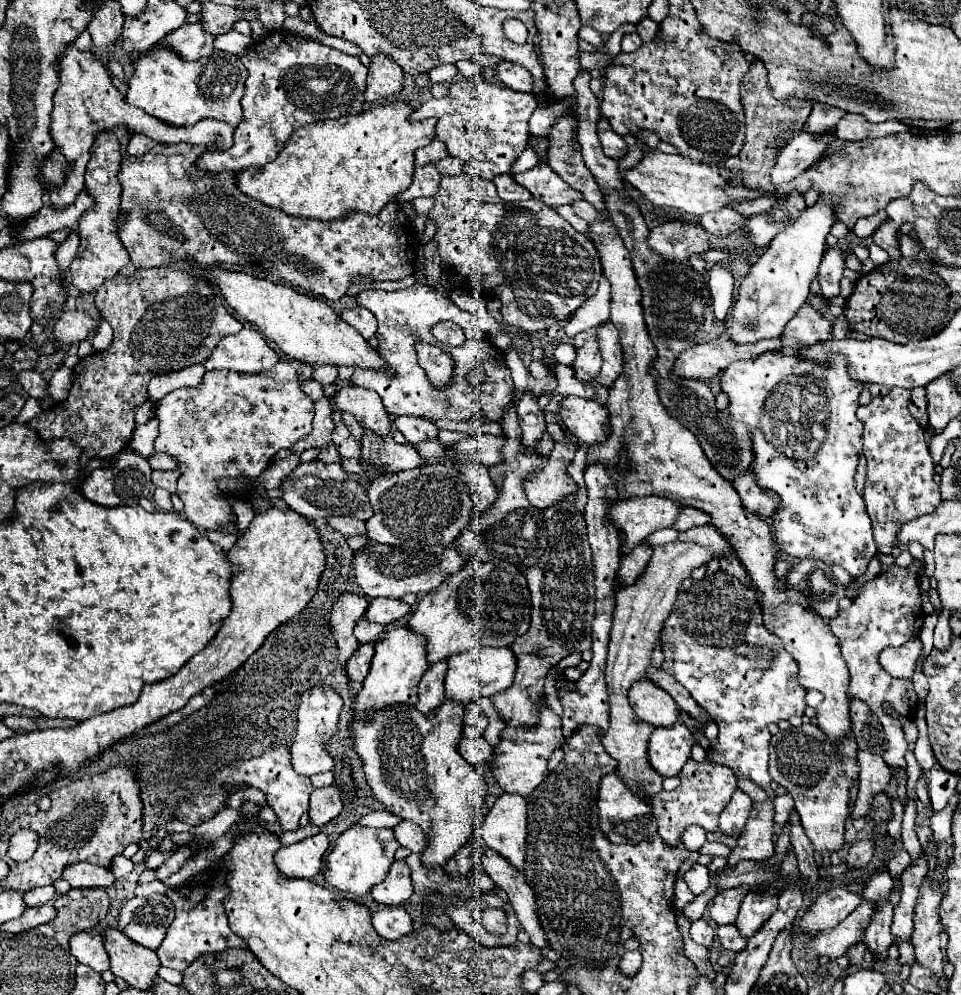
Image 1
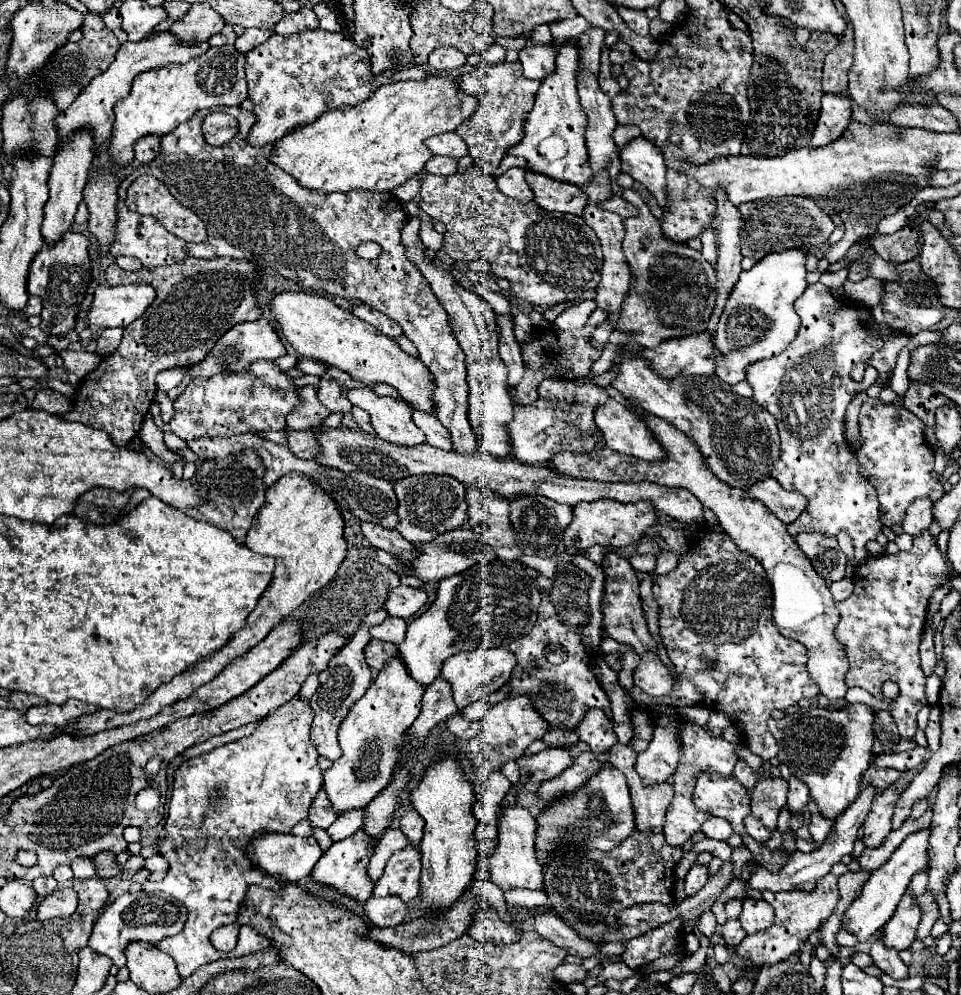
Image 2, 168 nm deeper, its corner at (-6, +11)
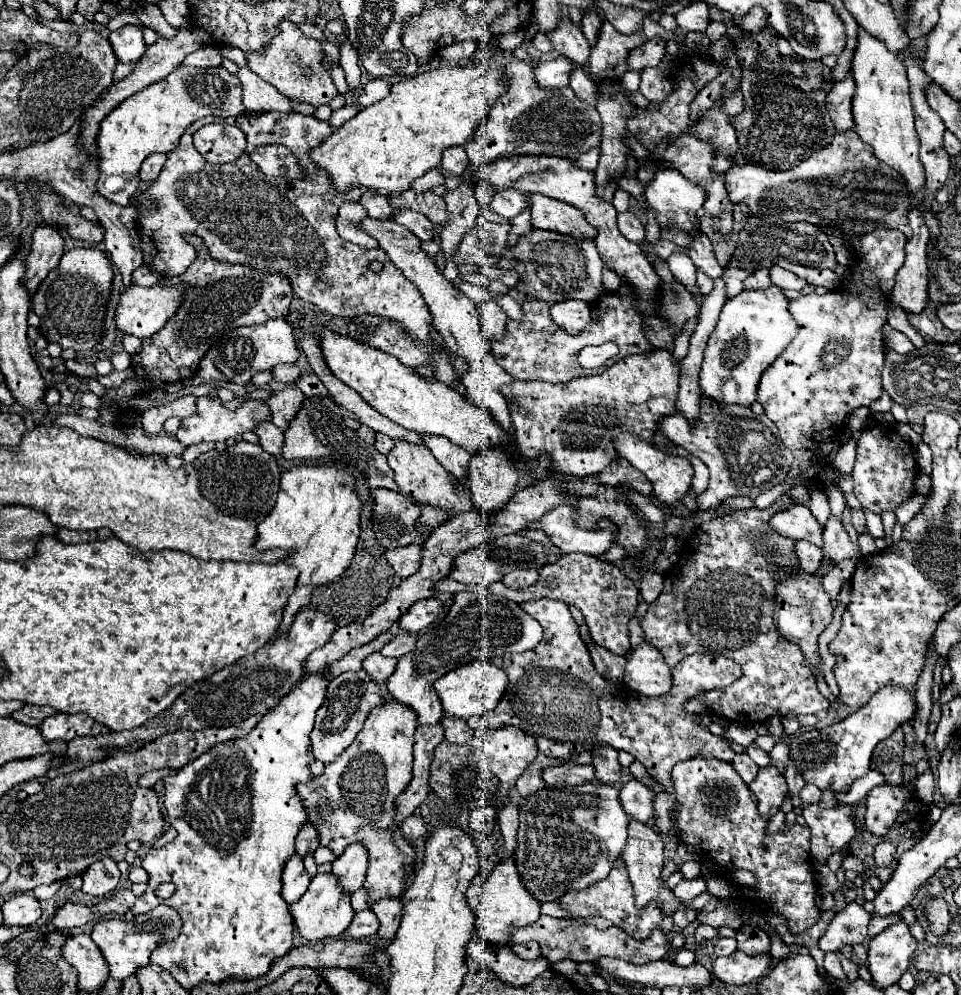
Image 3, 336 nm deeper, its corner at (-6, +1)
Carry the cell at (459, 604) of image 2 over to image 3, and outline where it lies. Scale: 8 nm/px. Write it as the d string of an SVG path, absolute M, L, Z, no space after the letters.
M459 592L455 604L441 624L425 632L411 654L399 658L395 672L387 680L391 698L417 714L417 726L433 726L441 720L443 708L433 690L433 682L453 668L475 660L489 660L507 652L525 652L541 642L541 626L515 602L489 602L489 594Z

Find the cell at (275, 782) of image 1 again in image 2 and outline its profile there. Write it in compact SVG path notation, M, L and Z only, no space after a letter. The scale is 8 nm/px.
M293 698L291 702L279 706L275 712L271 712L265 720L259 722L257 730L241 738L237 742L219 746L207 754L201 754L197 758L191 758L179 766L175 772L175 784L173 784L173 796L169 802L169 812L165 818L167 836L161 840L161 854L169 860L169 872L167 878L161 882L145 882L145 892L165 892L177 900L181 900L187 908L187 922L185 928L161 940L157 948L165 954L169 954L181 978L191 976L199 966L221 960L221 958L241 958L259 950L269 948L269 942L265 936L259 936L255 930L249 930L249 926L239 928L239 940L237 946L225 954L213 948L209 936L215 928L233 924L237 920L239 906L245 898L249 884L259 884L263 888L279 890L277 882L269 876L263 876L259 868L245 856L245 846L251 840L253 834L265 830L265 832L291 832L291 828L307 818L307 810L317 796L317 792L323 786L323 772L317 764L317 750L313 742L309 740L309 724L313 722L313 710L299 698Z

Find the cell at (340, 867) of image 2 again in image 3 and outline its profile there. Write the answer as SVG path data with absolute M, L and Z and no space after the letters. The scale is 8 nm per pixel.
M317 874L311 880L303 898L299 898L299 902L289 906L299 934L303 938L307 938L309 942L319 942L323 938L337 938L341 932L347 930L347 926L351 924L351 920L355 916L349 898L351 896L345 894L343 888L337 886L337 878L333 874Z

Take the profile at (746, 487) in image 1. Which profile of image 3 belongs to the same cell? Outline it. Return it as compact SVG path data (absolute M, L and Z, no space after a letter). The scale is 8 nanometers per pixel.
M791 506L791 510L779 512L771 518L771 526L787 538L793 540L807 540L819 548L823 548L823 528L821 524L813 518L807 506Z

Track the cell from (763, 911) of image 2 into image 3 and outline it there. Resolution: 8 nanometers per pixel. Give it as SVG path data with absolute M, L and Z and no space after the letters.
M743 926L735 938L737 938L737 950L741 950L749 956L769 954L769 950L771 950L771 940L769 940L767 932L753 928L753 926Z

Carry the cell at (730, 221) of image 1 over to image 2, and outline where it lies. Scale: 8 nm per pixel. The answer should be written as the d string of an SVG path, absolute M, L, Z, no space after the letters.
M709 230L709 232L703 232L701 234L701 242L703 242L703 256L709 260L709 262L715 262L715 256L717 256L717 236L715 236L715 230Z

